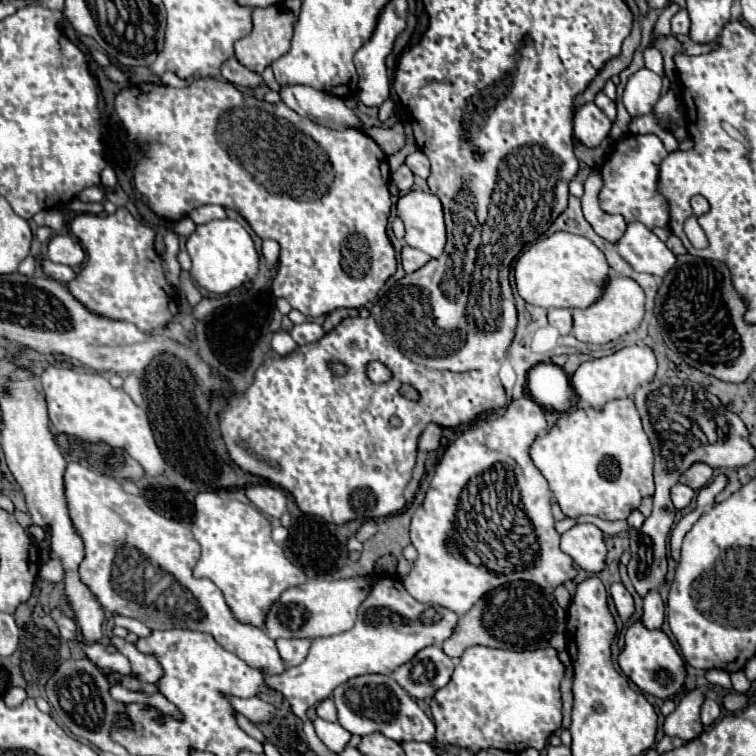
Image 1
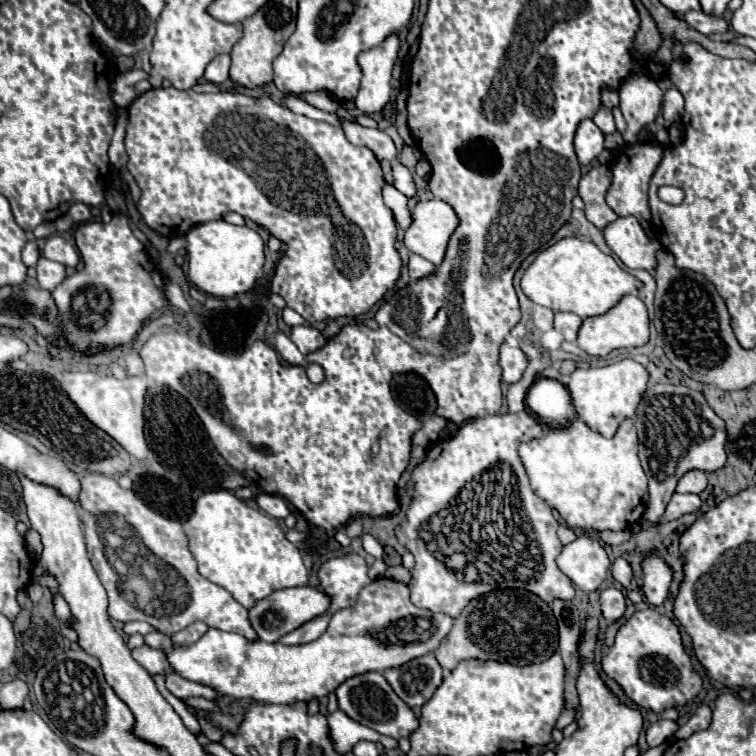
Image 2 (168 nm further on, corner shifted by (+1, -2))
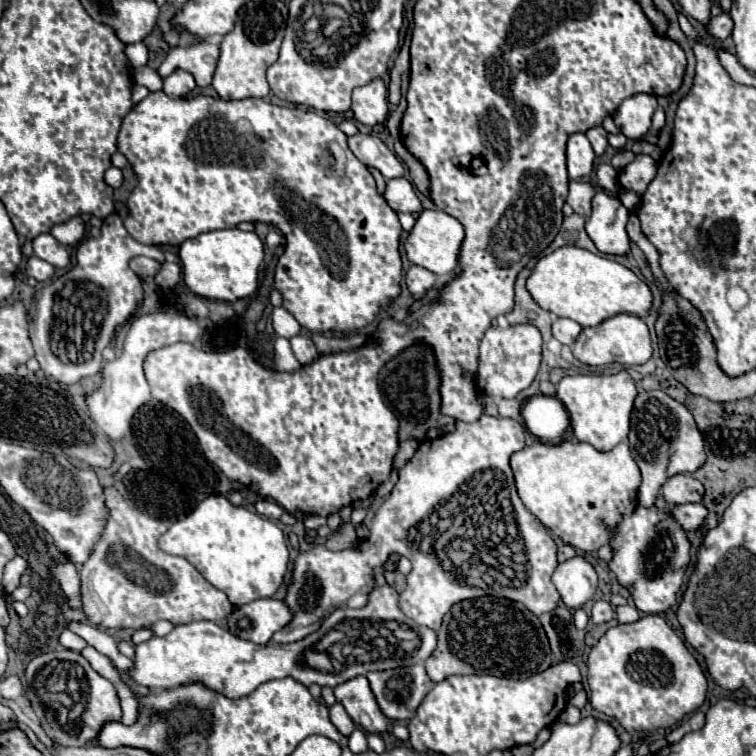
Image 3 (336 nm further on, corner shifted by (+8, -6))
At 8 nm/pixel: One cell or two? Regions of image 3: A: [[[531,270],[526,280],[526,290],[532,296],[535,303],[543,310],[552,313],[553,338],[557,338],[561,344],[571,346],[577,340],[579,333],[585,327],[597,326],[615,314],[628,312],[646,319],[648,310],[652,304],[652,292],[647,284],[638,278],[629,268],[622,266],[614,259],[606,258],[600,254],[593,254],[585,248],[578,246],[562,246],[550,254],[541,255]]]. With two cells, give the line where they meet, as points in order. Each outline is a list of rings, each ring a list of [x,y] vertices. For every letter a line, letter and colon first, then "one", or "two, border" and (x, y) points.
A: two, border (553, 317), (560, 316), (574, 319), (582, 328)

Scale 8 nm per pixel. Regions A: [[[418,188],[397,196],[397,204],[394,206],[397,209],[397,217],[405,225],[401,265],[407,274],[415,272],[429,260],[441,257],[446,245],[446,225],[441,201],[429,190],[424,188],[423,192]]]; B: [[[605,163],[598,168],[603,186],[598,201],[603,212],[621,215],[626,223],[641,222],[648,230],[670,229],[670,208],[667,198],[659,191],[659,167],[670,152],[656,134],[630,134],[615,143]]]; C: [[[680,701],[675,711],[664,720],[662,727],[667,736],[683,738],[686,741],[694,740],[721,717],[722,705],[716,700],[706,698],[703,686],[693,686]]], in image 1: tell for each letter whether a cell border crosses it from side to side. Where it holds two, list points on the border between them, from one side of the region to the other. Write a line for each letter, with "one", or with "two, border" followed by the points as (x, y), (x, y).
A: two, border (403, 243), (405, 242), (425, 251), (432, 258)
B: one
C: two, border (706, 698), (700, 705), (699, 713), (700, 722), (705, 727)

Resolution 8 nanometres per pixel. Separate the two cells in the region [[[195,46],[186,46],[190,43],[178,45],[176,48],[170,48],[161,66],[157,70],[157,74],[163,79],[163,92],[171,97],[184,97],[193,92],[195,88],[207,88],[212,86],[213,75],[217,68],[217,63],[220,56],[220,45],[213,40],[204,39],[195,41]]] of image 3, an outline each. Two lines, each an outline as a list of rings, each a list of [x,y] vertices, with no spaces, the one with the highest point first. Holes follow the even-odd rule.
[[[211,39],[195,42],[199,44],[186,46],[190,43],[184,43],[170,48],[161,66],[156,69],[157,74],[164,79],[177,68],[181,68],[194,76],[198,88],[212,86],[220,56],[220,45],[217,42],[211,44]]]
[[[177,68],[173,73],[163,79],[163,92],[171,97],[184,97],[193,92],[197,84],[192,74],[181,68]]]

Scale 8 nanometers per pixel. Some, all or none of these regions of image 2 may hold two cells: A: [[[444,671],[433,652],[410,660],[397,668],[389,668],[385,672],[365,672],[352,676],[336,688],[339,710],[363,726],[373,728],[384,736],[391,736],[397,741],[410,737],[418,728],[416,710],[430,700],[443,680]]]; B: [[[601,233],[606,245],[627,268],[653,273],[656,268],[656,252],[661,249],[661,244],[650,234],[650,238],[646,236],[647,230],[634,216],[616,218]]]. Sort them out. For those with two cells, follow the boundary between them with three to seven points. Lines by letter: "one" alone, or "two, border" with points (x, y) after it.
A: two, border (382, 673), (391, 689), (409, 707), (415, 710)
B: one

